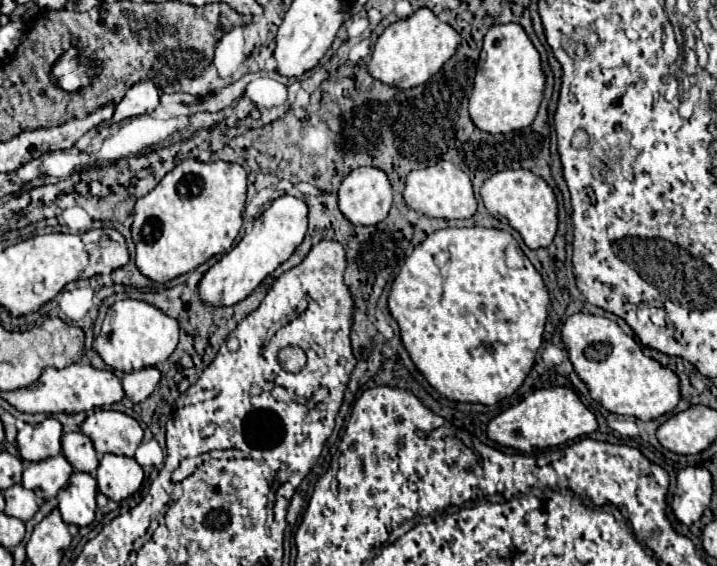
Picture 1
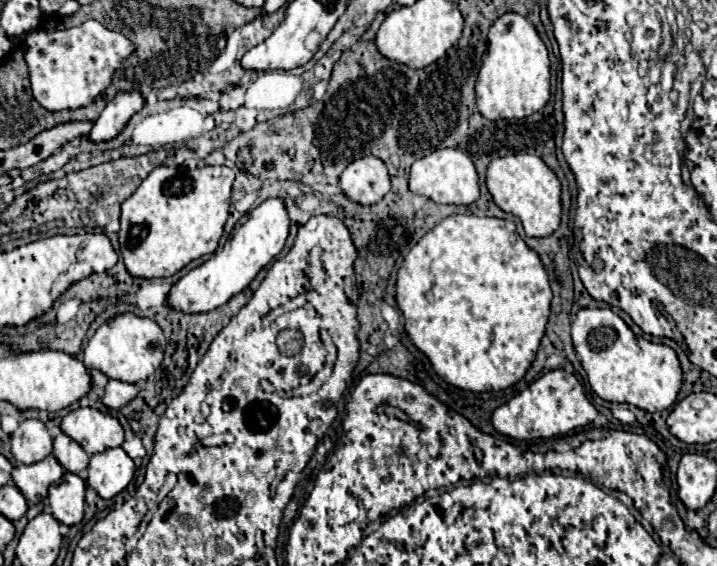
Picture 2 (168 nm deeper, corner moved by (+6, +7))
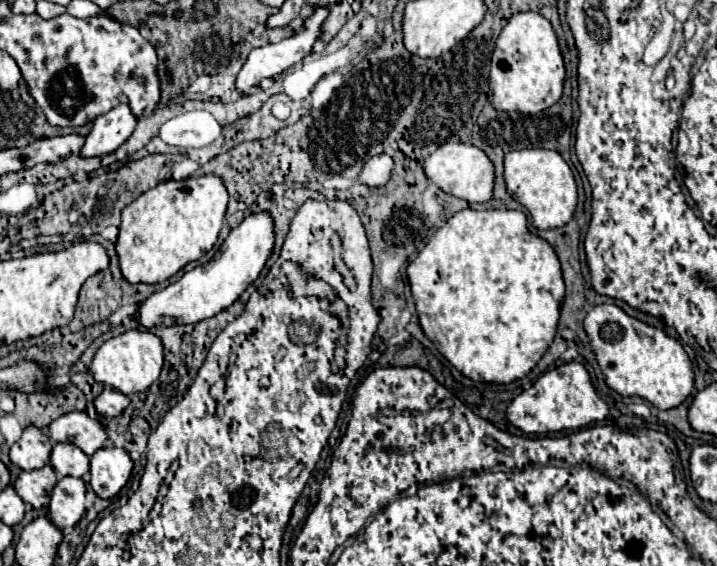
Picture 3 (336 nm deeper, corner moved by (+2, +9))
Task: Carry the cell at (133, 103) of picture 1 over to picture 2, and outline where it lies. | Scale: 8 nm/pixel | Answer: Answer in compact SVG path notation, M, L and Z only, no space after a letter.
M138 90L118 92L118 96L114 96L106 104L102 114L94 122L94 126L90 130L90 140L104 142L104 140L114 138L126 126L130 116L136 114L142 106L144 106L144 96Z

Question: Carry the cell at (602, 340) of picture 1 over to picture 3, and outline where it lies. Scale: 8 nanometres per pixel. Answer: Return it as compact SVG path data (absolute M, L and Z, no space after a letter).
M616 304L594 306L584 330L596 352L596 360L606 376L606 384L622 396L640 396L660 410L680 406L694 390L694 370L682 344L664 330L628 316Z

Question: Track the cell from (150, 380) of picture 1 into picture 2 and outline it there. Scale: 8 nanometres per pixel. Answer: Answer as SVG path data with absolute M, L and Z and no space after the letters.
M110 380L106 384L106 394L102 396L102 402L108 408L122 408L126 406L132 398L136 398L136 394L140 392L138 384L126 384L122 380Z

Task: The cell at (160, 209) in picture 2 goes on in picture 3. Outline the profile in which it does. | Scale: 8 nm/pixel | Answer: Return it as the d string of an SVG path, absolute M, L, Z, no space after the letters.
M200 176L200 178L186 178L182 182L166 180L160 182L156 188L144 192L138 196L132 204L128 204L122 210L122 222L120 222L120 234L116 240L116 254L122 276L130 284L158 284L174 276L178 270L182 270L186 264L202 258L218 240L218 232L224 222L224 212L228 204L228 192L224 188L224 182L214 176Z

